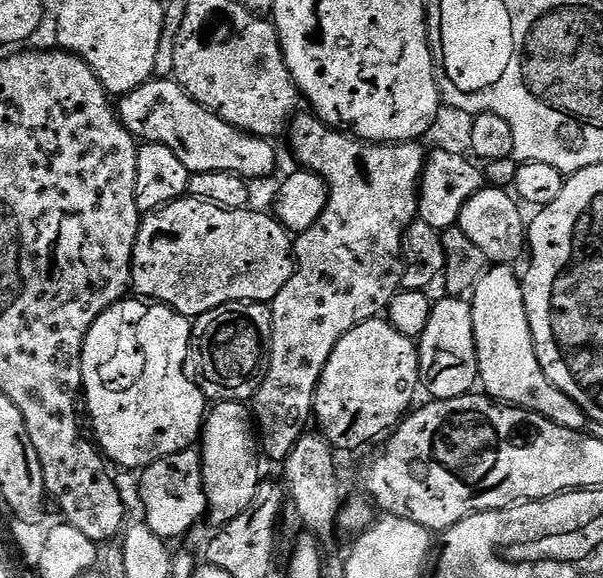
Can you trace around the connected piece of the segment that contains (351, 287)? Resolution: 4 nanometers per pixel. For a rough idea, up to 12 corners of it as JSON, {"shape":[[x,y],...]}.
{"shape":[[308,110],[286,140],[326,182],[270,302],[251,397],[287,460],[354,326],[404,283],[423,143],[375,144]]}

